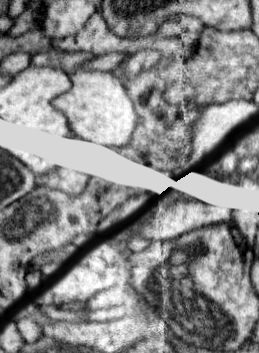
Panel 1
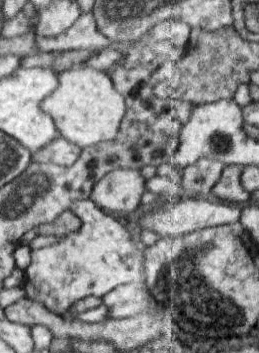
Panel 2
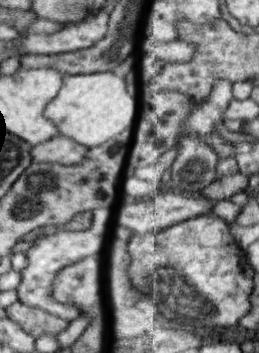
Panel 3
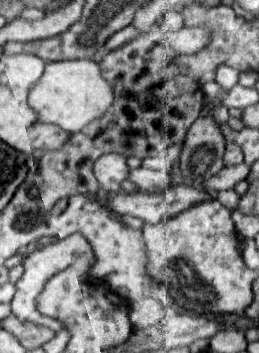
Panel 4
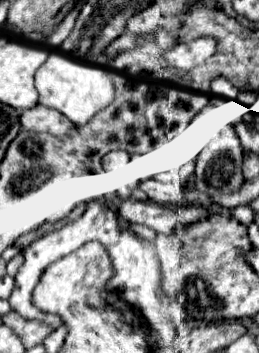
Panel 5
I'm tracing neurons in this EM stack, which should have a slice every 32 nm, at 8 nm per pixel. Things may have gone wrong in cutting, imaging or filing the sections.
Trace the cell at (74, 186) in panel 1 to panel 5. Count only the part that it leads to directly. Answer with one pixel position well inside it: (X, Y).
(44, 120)

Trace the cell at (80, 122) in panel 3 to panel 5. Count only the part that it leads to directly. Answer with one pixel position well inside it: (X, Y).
(72, 82)

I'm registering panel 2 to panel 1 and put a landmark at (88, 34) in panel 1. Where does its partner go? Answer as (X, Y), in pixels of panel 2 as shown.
(78, 33)

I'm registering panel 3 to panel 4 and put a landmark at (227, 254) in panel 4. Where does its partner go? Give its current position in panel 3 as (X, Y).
(220, 265)

